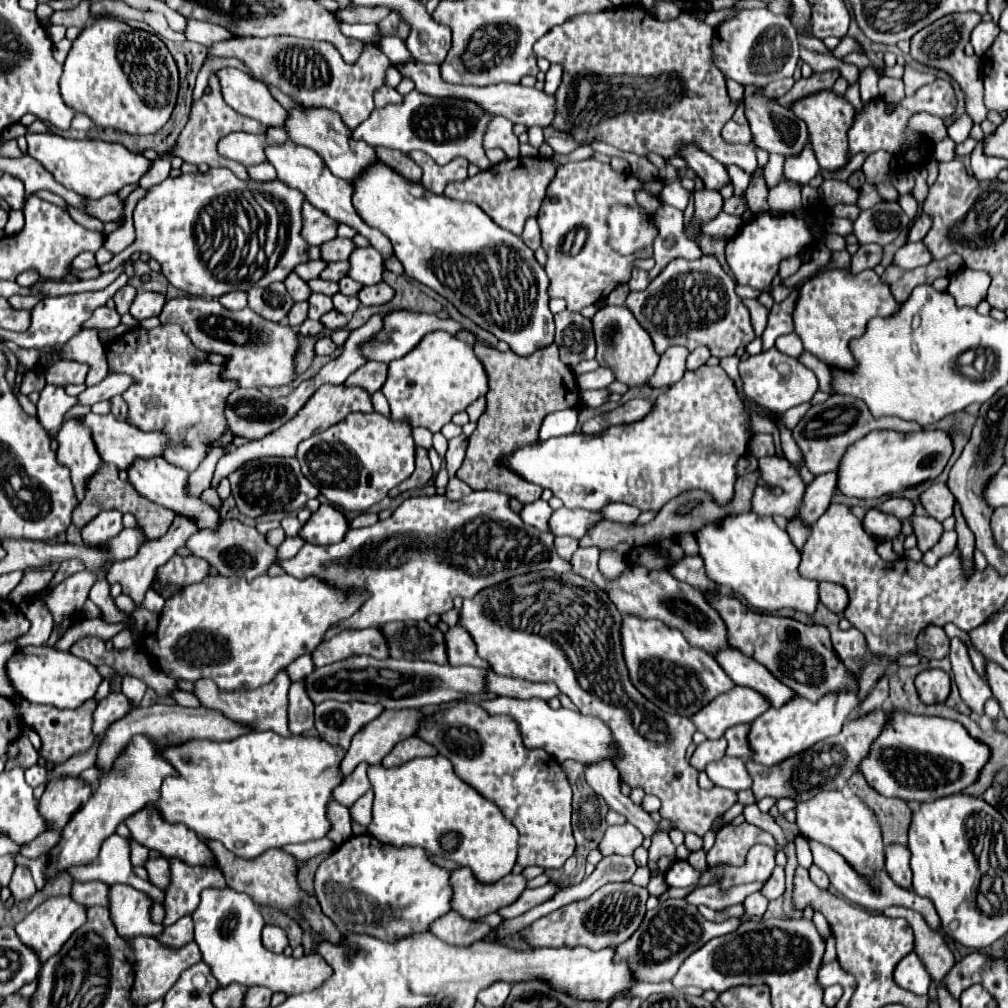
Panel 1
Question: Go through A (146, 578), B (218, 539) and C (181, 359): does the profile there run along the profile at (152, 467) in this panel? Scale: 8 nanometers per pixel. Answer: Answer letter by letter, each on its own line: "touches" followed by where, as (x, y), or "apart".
A: touches (190, 520)
B: touches (209, 528)
C: touches (176, 465)

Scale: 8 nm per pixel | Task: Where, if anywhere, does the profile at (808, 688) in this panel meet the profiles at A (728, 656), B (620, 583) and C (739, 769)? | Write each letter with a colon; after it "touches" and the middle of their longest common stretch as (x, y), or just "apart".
A: touches (764, 666)
B: touches (719, 615)
C: apart

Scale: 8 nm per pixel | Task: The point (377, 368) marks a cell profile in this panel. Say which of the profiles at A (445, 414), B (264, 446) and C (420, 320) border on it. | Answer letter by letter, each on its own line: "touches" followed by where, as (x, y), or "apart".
A: touches (386, 377)
B: touches (359, 387)
C: touches (378, 360)

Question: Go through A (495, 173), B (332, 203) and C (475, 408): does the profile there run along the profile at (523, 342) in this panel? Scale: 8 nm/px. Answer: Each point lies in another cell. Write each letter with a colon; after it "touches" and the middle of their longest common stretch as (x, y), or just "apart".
A: touches (484, 212)
B: touches (367, 222)
C: apart

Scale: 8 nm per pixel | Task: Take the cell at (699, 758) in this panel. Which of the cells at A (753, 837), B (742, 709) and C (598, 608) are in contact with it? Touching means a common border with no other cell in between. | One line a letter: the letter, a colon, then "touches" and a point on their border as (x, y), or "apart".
A: apart
B: touches (716, 739)
C: touches (693, 766)

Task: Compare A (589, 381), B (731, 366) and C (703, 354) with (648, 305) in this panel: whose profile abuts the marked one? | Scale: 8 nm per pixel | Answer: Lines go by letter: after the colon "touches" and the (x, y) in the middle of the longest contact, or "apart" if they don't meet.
A: apart
B: touches (727, 356)
C: touches (703, 346)

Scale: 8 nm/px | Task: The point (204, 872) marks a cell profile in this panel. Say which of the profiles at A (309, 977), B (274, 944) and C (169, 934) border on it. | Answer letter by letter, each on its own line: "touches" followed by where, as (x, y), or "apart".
A: touches (202, 891)
B: apart
C: touches (178, 919)

